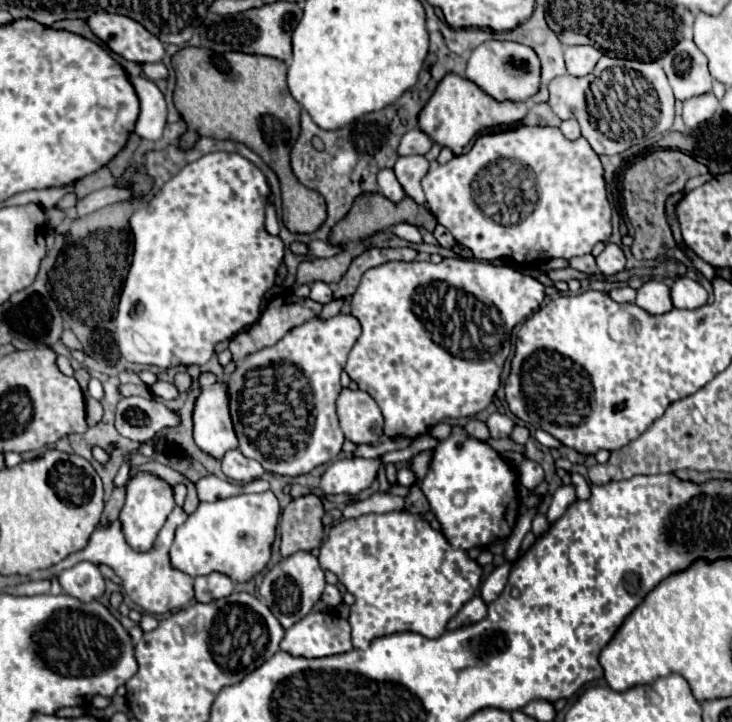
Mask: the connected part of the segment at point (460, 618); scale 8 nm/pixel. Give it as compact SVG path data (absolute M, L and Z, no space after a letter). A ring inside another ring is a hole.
M474 596L472 600L468 600L460 612L448 622L448 630L456 630L460 626L466 626L466 624L472 624L472 622L480 622L480 618L486 618L488 614L488 606L486 602L480 598L480 596Z

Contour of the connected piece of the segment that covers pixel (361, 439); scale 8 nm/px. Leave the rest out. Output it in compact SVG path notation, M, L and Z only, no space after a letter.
M344 388L336 398L336 412L346 440L356 444L376 444L382 436L384 420L370 394Z

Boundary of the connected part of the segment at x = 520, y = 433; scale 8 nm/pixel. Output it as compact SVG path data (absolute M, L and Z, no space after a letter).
M516 424L516 426L514 426L514 430L512 430L512 434L510 434L510 440L512 440L512 442L516 442L516 444L520 444L520 446L524 446L524 444L528 442L528 438L530 438L528 428L526 428L526 426Z

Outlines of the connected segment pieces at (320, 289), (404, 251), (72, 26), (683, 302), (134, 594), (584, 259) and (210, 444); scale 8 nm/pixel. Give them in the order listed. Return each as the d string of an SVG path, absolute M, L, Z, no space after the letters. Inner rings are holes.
M312 282L310 284L310 298L320 304L328 304L332 300L332 288L324 282Z
M370 248L370 250L366 250L362 256L352 260L352 264L348 268L348 296L354 294L354 290L360 282L362 270L366 272L368 268L380 266L390 260L412 262L414 258L416 258L416 250L412 250L412 248Z
M64 20L64 22L54 22L52 28L56 28L56 30L68 30L68 32L80 34L80 36L84 36L84 38L88 38L88 40L100 44L100 40L96 38L96 36L90 32L90 28L86 26L86 20L84 20L84 22L80 22L80 20L72 20L72 22L68 22L68 20Z
M676 278L670 286L670 300L676 308L698 308L706 302L708 292L692 278Z
M176 506L170 512L164 528L160 530L160 534L158 534L152 550L138 552L138 564L136 564L136 550L132 550L128 546L128 542L124 538L124 532L122 532L122 526L120 526L120 520L114 520L110 526L98 528L90 536L90 542L88 542L88 546L84 550L76 552L76 554L70 554L68 558L64 558L56 566L52 566L50 570L54 574L58 574L64 568L72 568L74 564L78 564L82 560L88 560L88 562L92 562L96 566L106 564L106 566L110 566L122 578L124 592L142 610L146 610L150 614L166 614L166 612L170 612L174 608L182 608L182 606L186 606L194 598L194 578L188 578L188 574L180 574L180 570L172 570L172 564L168 562L168 550L172 546L172 538L174 538L176 528L180 524L184 524L186 518L188 518L188 514L184 514L184 510Z
M592 254L572 258L568 264L570 264L572 268L580 270L580 272L586 272L586 274L594 274L594 272L596 272L596 260L594 260L594 256L592 256Z
M200 372L198 384L200 384L200 394L194 402L194 412L192 412L194 440L204 454L220 460L228 450L238 448L238 438L236 438L234 426L232 426L230 406L228 406L228 386L224 382L220 382L214 372Z

